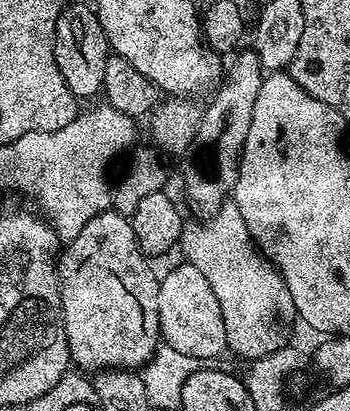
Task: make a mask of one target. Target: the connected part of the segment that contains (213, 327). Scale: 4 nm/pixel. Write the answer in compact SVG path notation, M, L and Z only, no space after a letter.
M188 262L180 263L158 281L157 305L162 341L196 362L207 362L210 361L207 359L224 353L228 347L223 312L203 274Z

